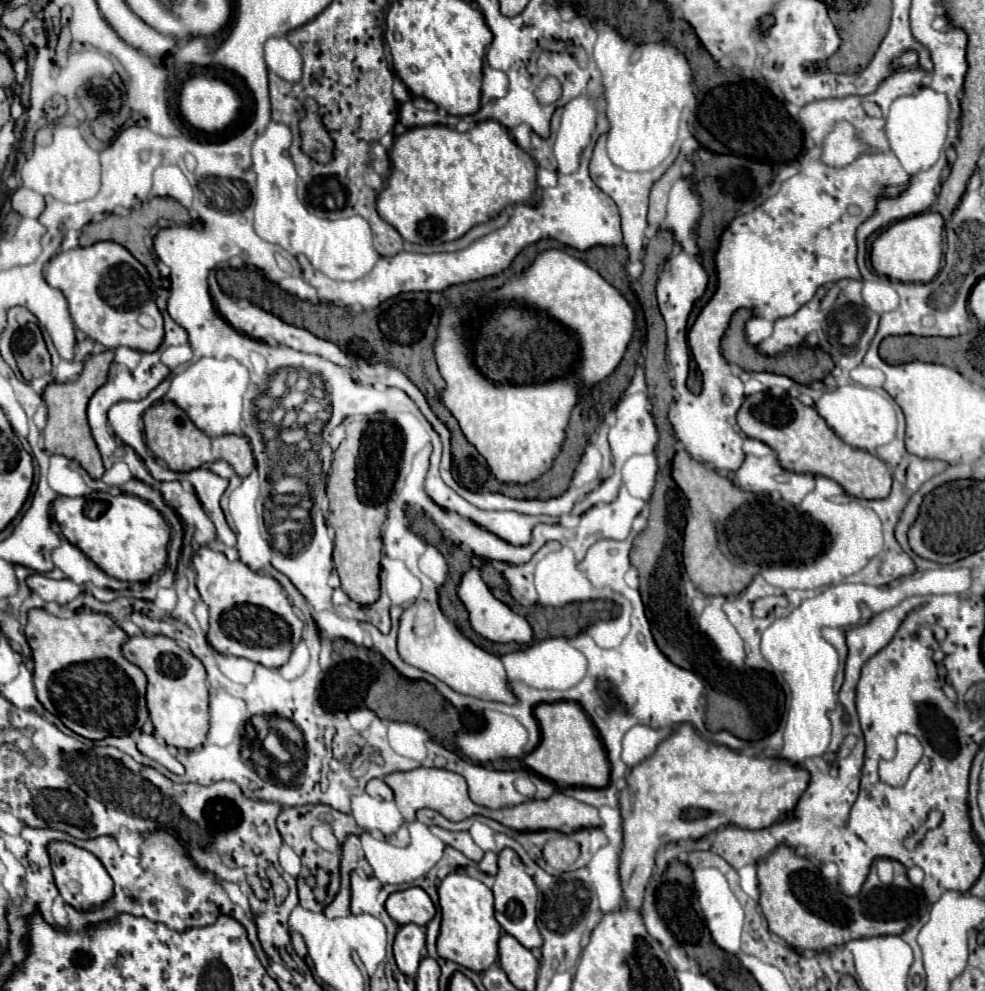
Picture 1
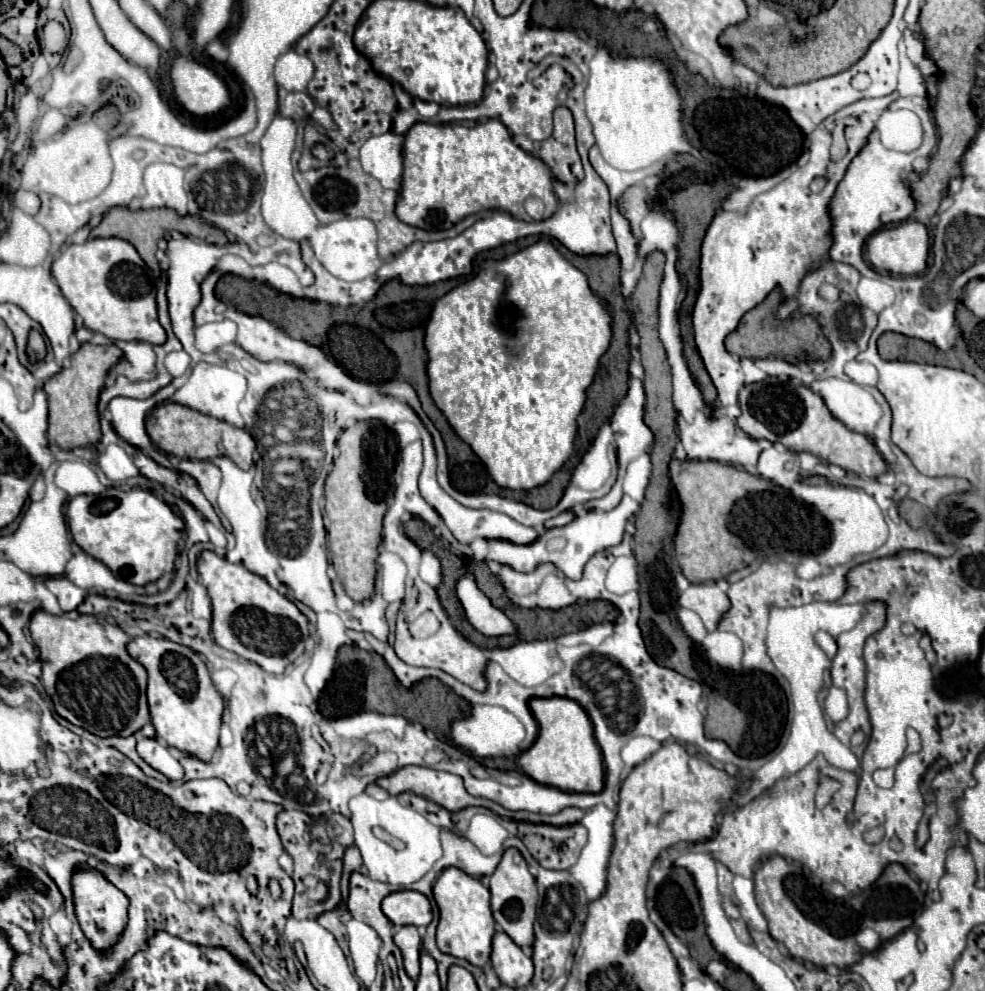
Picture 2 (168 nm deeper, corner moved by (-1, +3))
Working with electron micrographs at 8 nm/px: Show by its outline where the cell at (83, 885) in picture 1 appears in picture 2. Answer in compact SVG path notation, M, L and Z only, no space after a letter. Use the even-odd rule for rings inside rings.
M76 870L76 874L72 876L72 886L74 886L76 916L82 926L82 932L98 952L110 950L120 940L128 922L126 894L120 892L116 886L112 886L102 874L96 874L96 870Z

